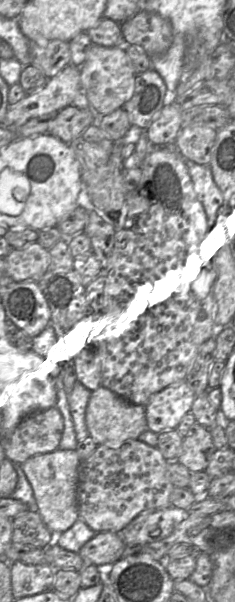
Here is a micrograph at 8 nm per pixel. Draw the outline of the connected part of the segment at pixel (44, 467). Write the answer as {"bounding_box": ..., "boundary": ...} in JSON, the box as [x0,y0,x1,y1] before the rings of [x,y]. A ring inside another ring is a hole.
{"bounding_box":[24,448,82,533],"boundary":[[[56,448],[27,458],[24,473],[30,483],[36,501],[37,511],[53,533],[68,530],[79,519],[77,502],[78,475],[82,460],[76,449]]]}

